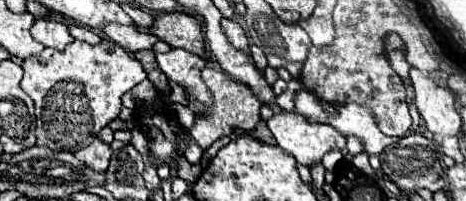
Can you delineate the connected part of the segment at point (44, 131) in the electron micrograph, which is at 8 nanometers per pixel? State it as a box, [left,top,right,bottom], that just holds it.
[21,40,147,152]

